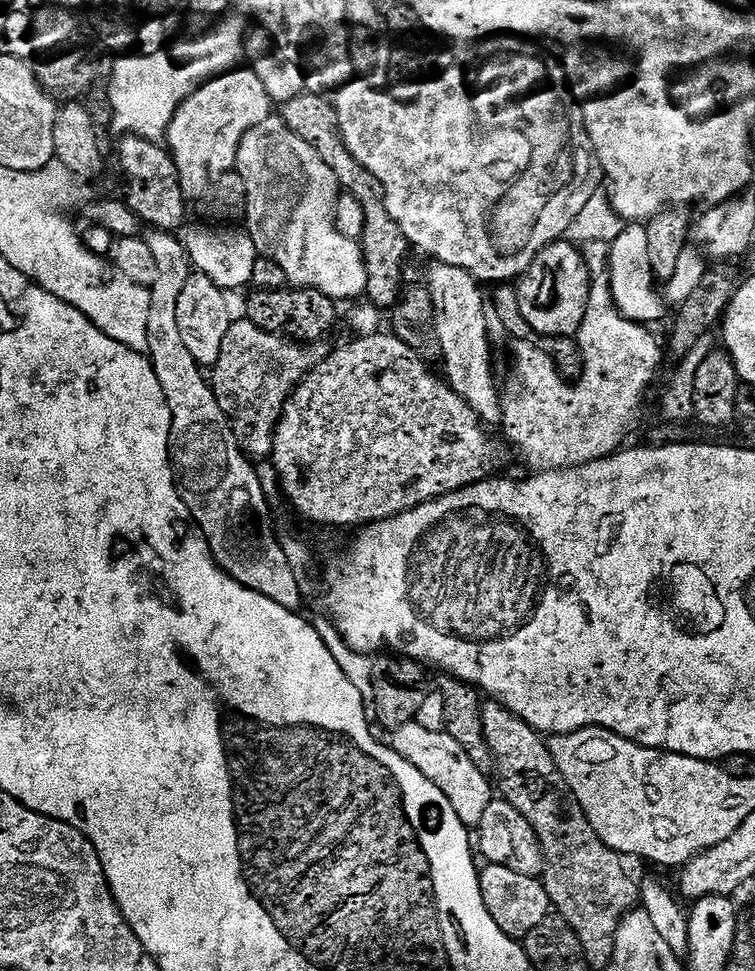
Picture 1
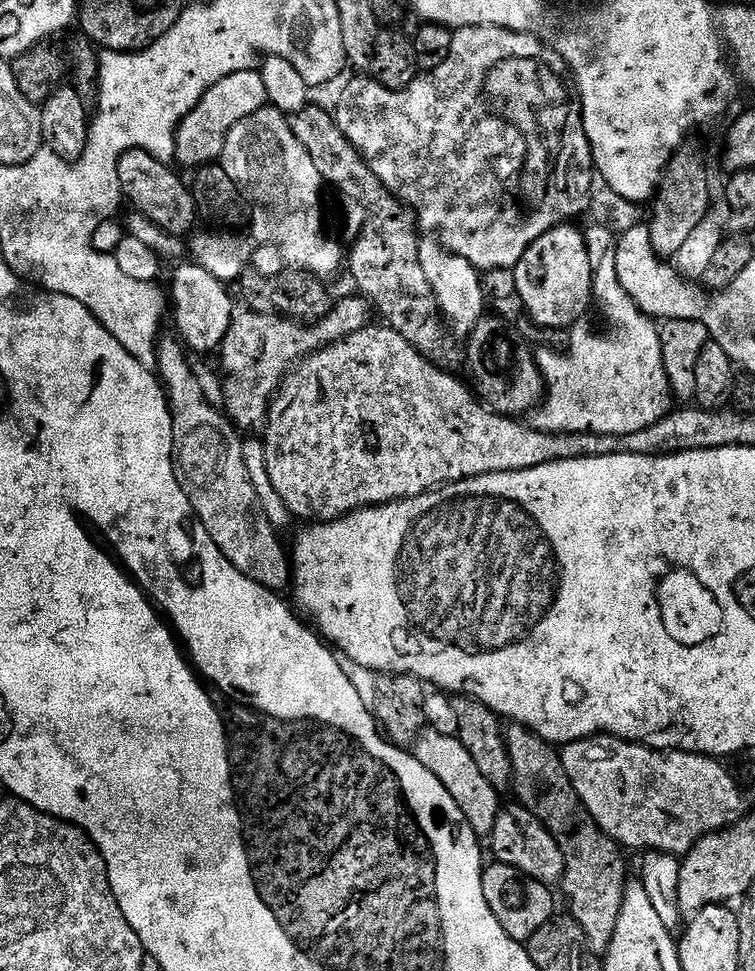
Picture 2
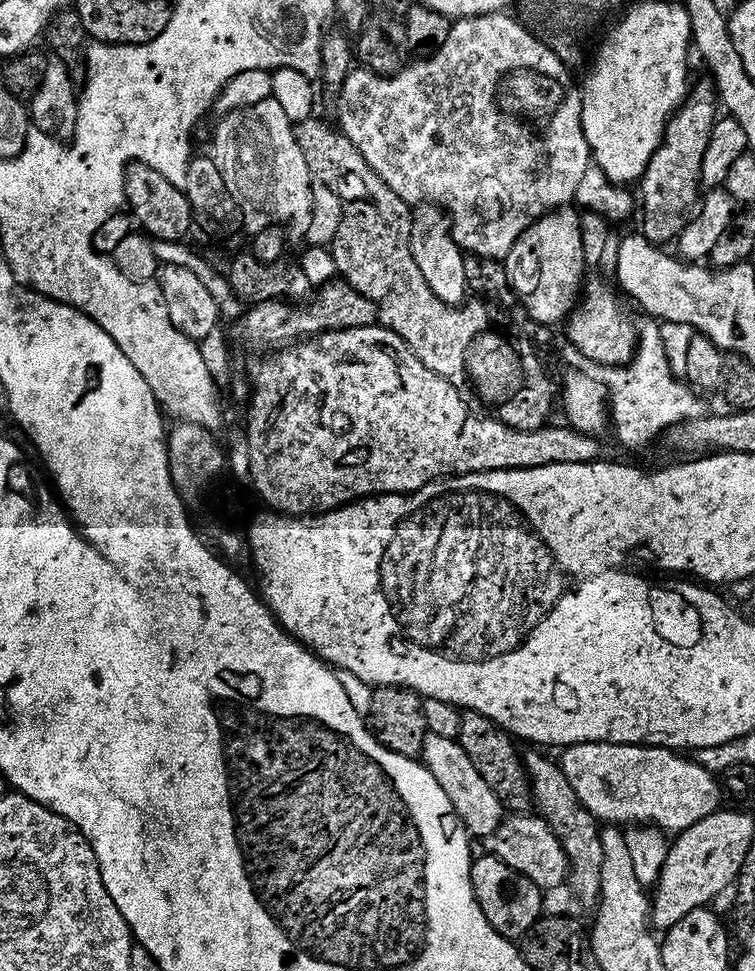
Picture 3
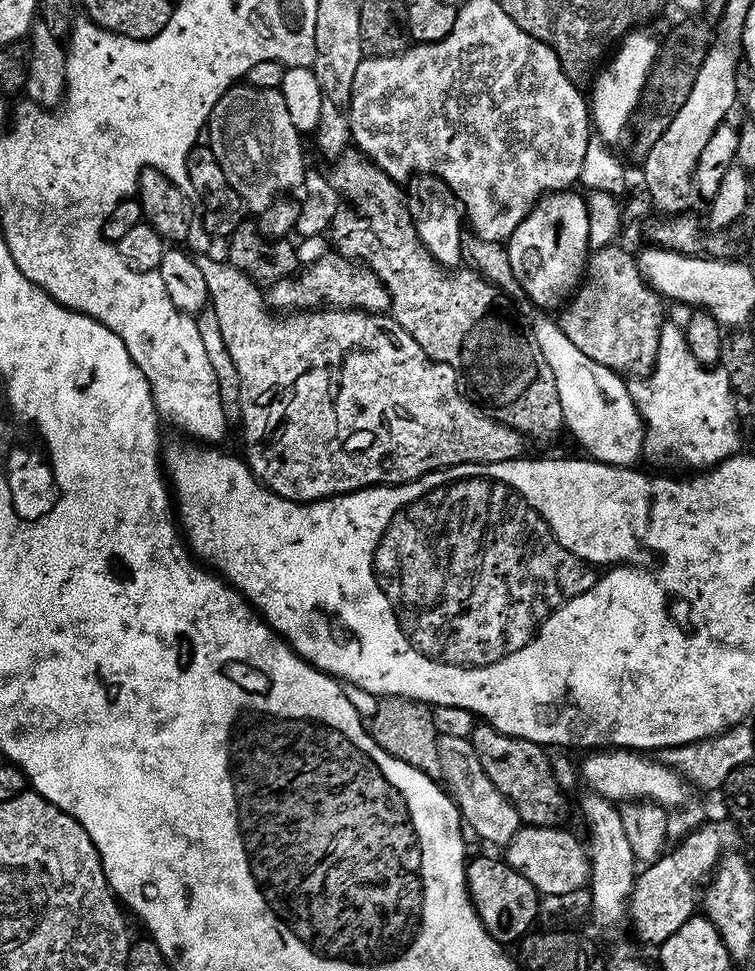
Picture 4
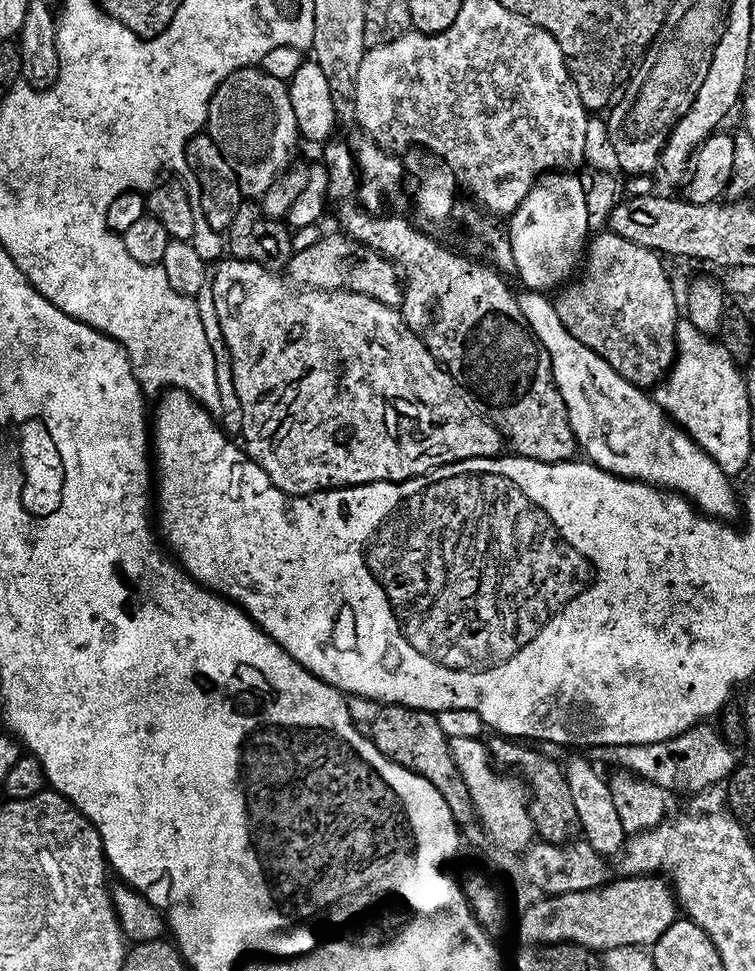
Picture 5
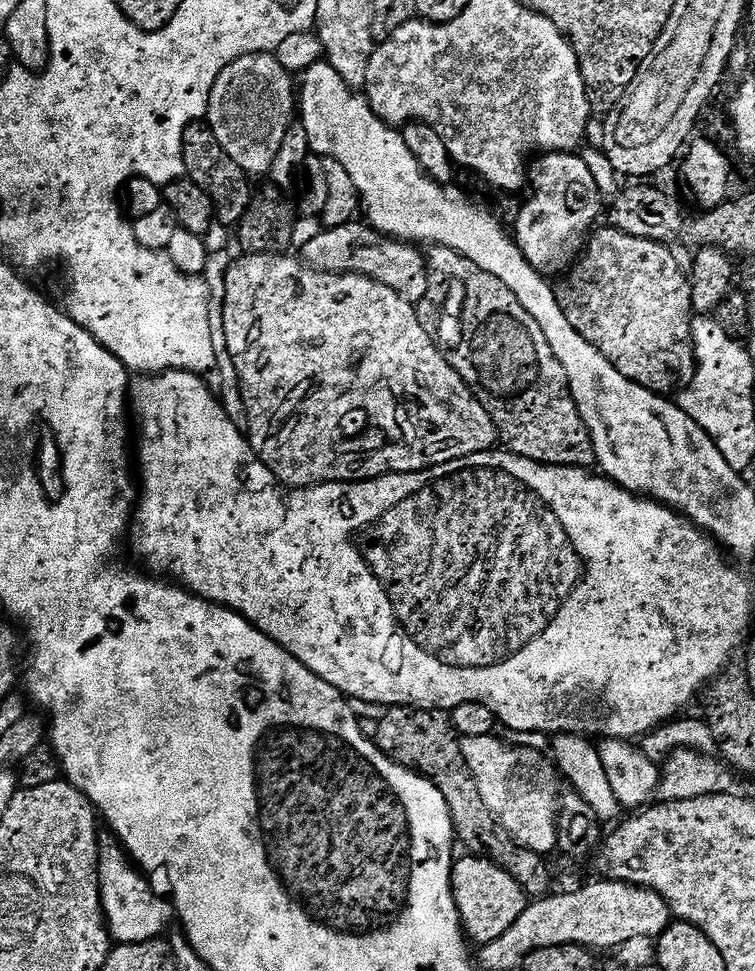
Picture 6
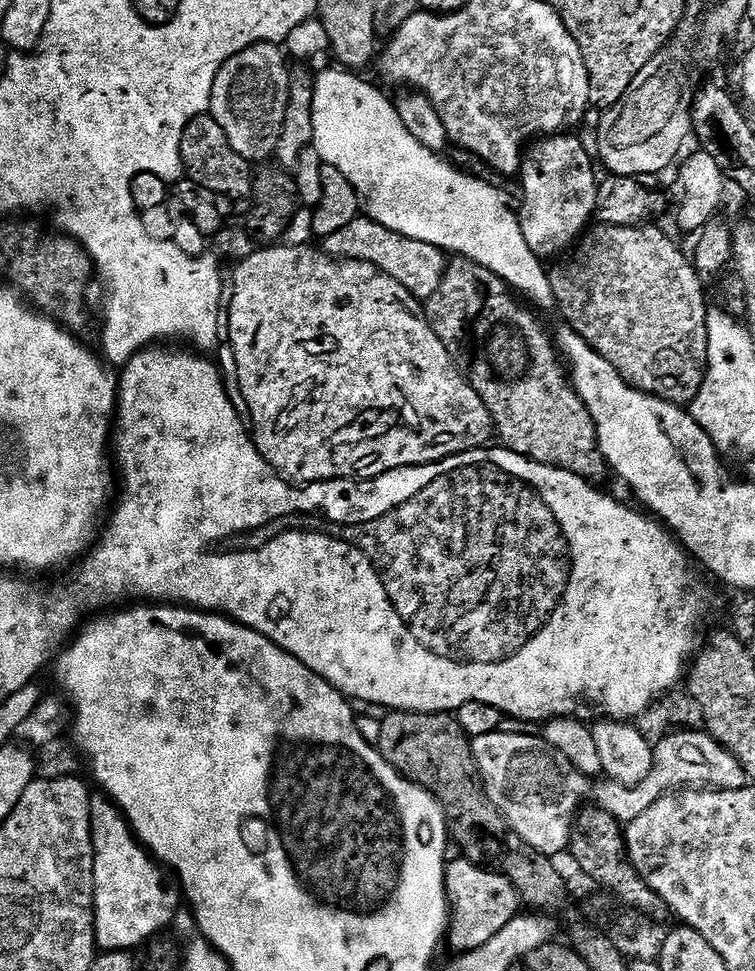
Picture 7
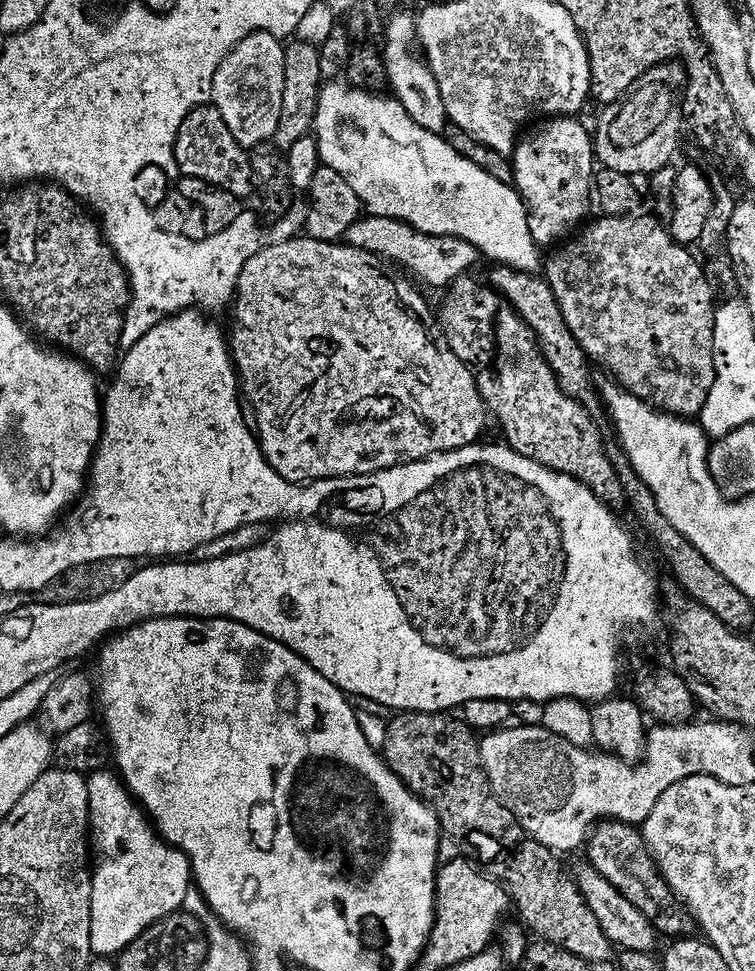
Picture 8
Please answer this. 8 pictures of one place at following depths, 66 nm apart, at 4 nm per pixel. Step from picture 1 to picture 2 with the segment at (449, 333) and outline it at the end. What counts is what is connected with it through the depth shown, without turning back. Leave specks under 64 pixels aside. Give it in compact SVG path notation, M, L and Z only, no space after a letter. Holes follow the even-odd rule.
M434 240L426 243L423 241L419 245L419 265L422 266L422 272L430 284L447 329L451 333L453 331L461 340L467 339L486 312L479 269Z

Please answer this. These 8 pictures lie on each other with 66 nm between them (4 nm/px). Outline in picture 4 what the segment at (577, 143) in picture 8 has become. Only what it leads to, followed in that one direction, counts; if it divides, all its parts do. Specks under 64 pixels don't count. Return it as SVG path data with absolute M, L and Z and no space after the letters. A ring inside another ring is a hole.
M565 190L543 197L506 244L519 290L540 308L559 309L584 279L590 259L589 242L590 214L583 195Z

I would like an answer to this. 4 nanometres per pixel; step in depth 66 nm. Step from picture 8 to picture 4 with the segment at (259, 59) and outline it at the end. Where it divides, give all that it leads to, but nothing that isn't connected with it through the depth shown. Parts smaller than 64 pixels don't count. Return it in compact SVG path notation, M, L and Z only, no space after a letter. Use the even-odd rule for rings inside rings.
M232 87L214 106L206 140L249 213L270 210L276 200L303 185L306 167L302 133L294 126L294 118L290 118L286 98L279 88Z

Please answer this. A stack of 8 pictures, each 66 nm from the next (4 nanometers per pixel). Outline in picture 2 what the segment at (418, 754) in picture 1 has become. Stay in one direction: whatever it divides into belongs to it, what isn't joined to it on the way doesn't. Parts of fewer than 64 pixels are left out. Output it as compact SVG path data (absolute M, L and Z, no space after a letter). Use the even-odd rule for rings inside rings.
M426 728L415 739L414 755L446 786L447 792L458 803L477 837L487 837L495 824L502 801L496 797L499 796L497 788L482 778L481 770L475 765L474 758L470 757L470 752L462 746L459 737L441 735L438 731Z

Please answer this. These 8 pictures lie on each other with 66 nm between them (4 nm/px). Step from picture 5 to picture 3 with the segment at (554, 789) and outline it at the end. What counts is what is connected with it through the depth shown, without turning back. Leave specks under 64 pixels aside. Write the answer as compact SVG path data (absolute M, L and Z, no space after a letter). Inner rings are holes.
M465 711L463 718L458 741L467 750L482 778L486 778L488 785L495 790L496 795L509 809L531 809L534 804L532 785L525 761L516 753L516 748L512 745L513 737L480 712Z

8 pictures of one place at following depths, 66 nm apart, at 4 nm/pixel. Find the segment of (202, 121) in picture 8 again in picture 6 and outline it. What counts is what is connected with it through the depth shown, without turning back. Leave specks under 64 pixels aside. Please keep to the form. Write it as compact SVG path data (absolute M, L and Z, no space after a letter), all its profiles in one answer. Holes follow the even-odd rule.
M197 122L191 124L184 135L184 170L187 179L192 180L212 199L214 212L217 217L224 220L239 221L240 215L248 209L252 202L254 189L251 188L248 173L222 150L218 138L214 138L207 123Z

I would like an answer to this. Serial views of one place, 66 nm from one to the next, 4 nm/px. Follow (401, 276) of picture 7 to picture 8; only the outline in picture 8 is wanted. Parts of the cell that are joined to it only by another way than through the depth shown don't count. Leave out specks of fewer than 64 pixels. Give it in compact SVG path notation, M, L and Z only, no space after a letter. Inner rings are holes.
M365 215L354 222L347 232L346 243L349 248L372 252L385 262L393 260L398 267L409 272L405 273L413 281L419 282L425 289L447 289L459 276L471 273L471 268L475 266L476 260L478 261L476 248L468 242L462 242L453 236L422 234L408 224L381 216Z

